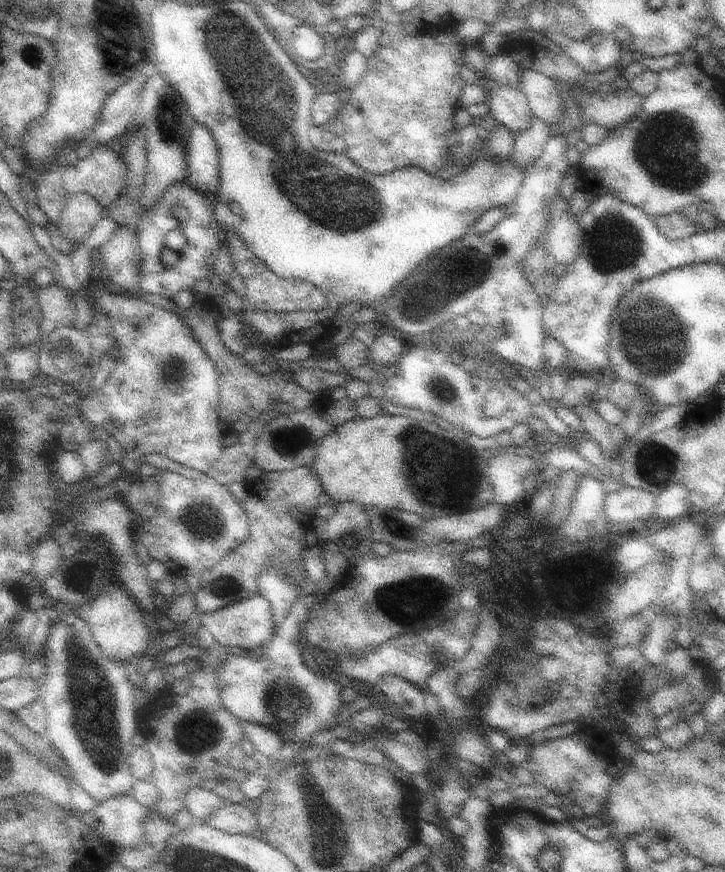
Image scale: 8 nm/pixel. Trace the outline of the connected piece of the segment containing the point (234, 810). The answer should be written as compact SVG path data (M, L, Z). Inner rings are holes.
M229 800L211 814L207 824L219 832L231 836L249 836L257 828L257 814L247 810L243 804L229 804Z

